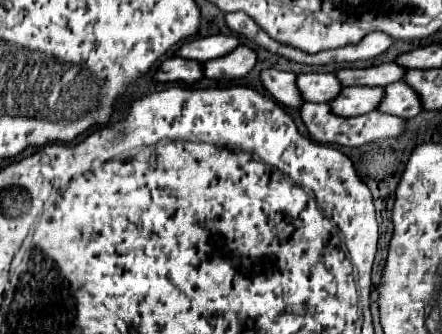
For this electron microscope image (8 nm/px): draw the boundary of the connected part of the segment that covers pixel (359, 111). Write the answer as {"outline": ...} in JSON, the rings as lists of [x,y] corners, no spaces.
{"outline":[[[353,87],[353,89],[341,89],[341,93],[329,101],[331,113],[337,113],[337,117],[355,117],[369,113],[377,107],[377,101],[381,101],[383,89],[373,87]]]}

